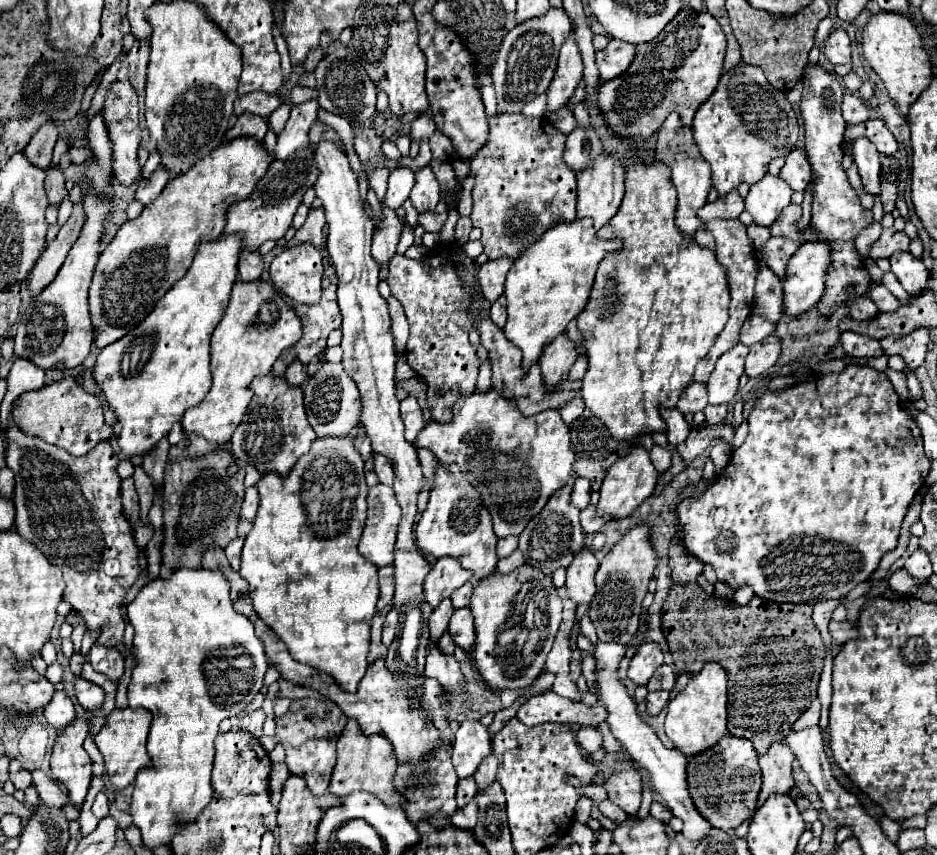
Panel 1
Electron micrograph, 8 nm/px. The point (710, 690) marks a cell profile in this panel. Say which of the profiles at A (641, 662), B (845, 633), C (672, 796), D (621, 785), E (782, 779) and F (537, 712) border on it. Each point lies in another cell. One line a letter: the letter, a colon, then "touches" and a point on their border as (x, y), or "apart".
A: apart
B: apart
C: touches (680, 751)
D: apart
E: apart
F: apart

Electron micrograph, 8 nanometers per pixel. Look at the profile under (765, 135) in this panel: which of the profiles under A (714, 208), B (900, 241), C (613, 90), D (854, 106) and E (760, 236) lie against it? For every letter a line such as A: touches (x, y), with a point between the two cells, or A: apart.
A: touches (728, 192)
B: apart
C: touches (706, 98)
D: apart
E: apart

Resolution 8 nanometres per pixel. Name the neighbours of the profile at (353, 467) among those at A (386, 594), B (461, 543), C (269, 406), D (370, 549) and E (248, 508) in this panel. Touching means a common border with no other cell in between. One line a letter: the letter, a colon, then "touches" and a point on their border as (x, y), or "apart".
A: touches (378, 589)
B: apart
C: touches (294, 466)
D: touches (362, 532)
E: touches (258, 502)

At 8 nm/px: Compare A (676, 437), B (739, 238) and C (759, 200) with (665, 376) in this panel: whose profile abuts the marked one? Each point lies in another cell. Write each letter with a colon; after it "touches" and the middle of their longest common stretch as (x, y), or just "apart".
A: touches (663, 417)
B: touches (727, 311)
C: apart

